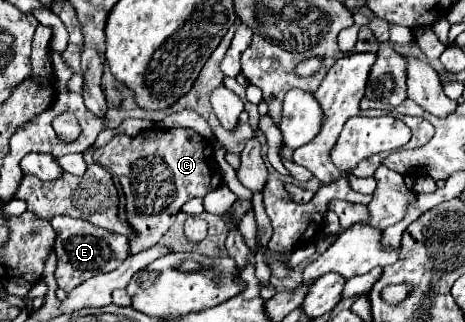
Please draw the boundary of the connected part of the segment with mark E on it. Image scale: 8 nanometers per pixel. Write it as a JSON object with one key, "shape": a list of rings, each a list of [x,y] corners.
{"shape":[[[63,215],[61,217],[53,217],[51,225],[53,225],[55,233],[57,233],[55,281],[57,281],[59,289],[63,289],[67,293],[73,291],[81,281],[87,281],[89,277],[97,275],[97,273],[105,273],[105,271],[117,269],[129,257],[127,235],[113,233],[113,231],[107,231],[107,229],[91,225],[89,221],[63,217]]]}

